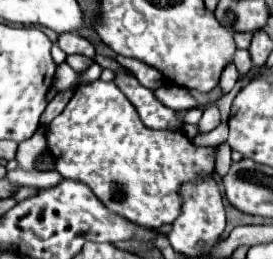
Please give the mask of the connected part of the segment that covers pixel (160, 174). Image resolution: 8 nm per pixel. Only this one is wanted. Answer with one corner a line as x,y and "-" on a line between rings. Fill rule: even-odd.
95,80
87,86
79,86
65,106
65,110
47,126
49,152
55,158
55,168
63,178
71,178
87,184
109,210
141,222
141,226
165,226
171,224
181,214
179,186
195,178
199,172
213,172
215,146
195,146
179,130
151,130
147,128
133,104
117,90
113,82

